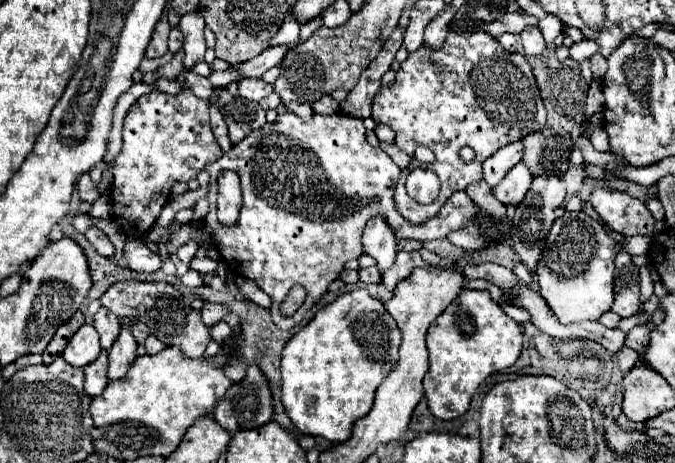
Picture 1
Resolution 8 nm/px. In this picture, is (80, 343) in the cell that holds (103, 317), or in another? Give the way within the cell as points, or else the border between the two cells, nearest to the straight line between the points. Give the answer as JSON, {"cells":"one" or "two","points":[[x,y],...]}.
{"cells":"two","points":[[94,324],[94,327],[96,328],[96,331],[98,332],[101,341],[101,348],[103,350]]}

